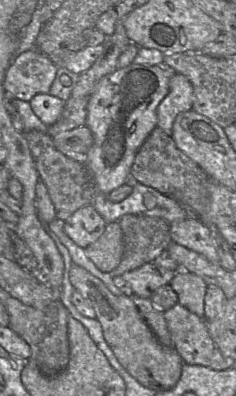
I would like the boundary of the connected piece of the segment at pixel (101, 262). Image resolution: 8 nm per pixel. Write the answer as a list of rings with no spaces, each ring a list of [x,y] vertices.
[[[118,222],[107,223],[105,231],[85,248],[85,254],[103,273],[111,273],[120,264],[124,253],[123,233]]]

